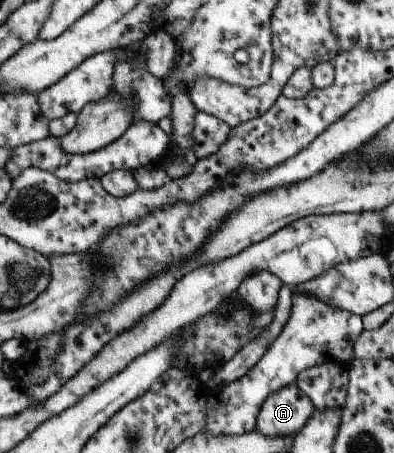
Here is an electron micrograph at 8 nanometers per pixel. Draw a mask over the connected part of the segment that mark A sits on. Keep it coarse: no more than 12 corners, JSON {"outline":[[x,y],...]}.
{"outline":[[295,383],[266,396],[255,419],[265,436],[294,437],[313,411]]}

